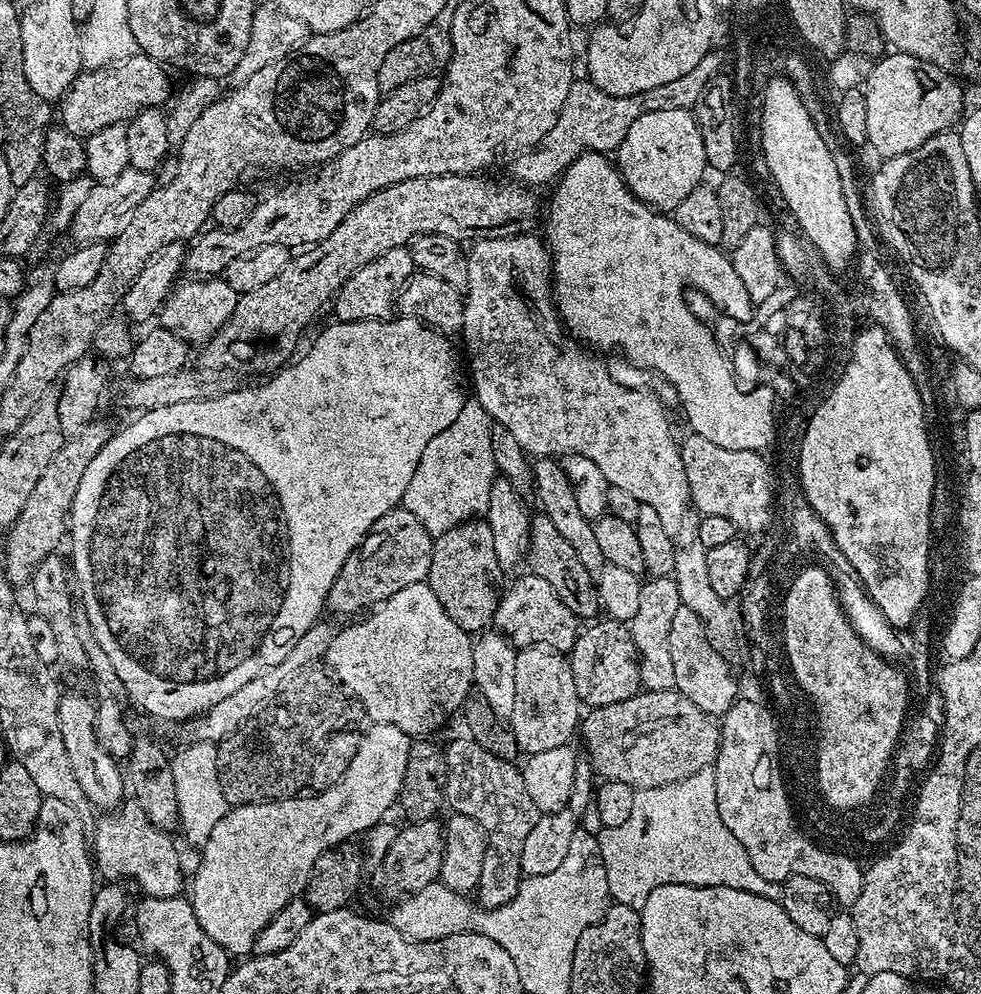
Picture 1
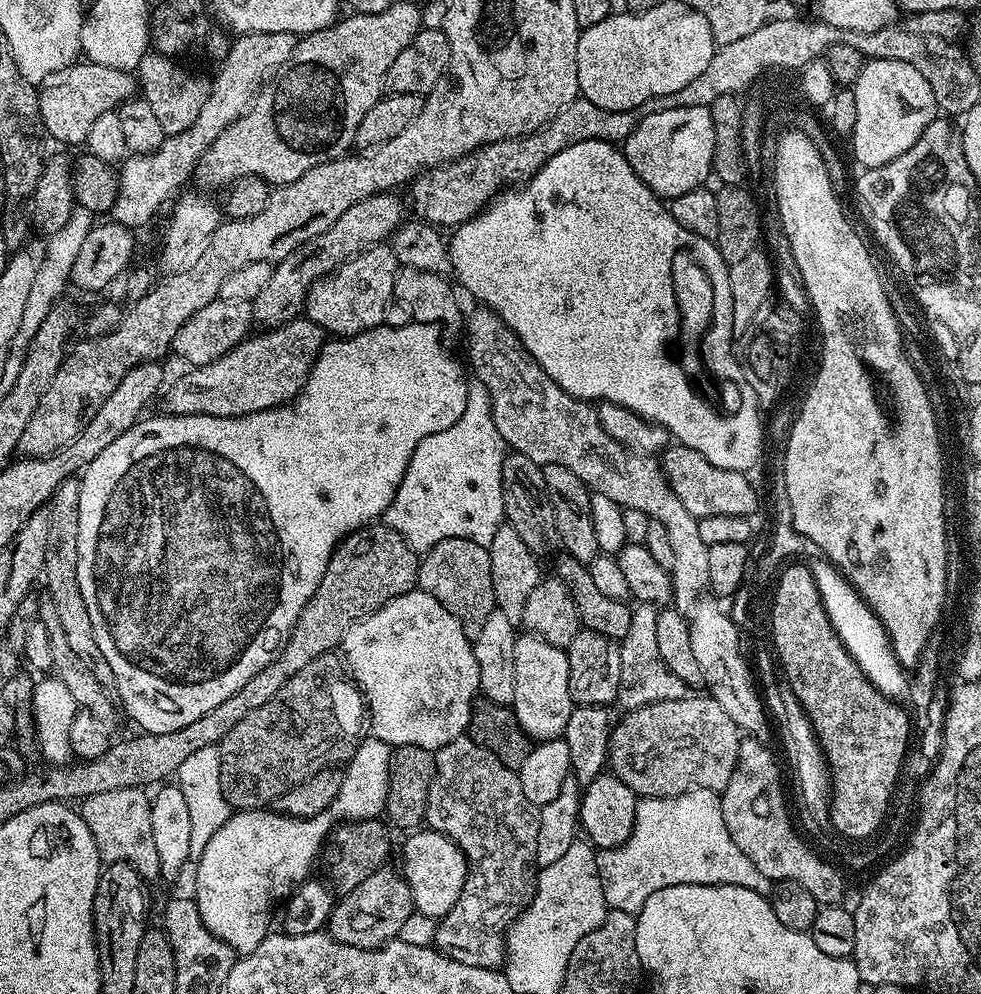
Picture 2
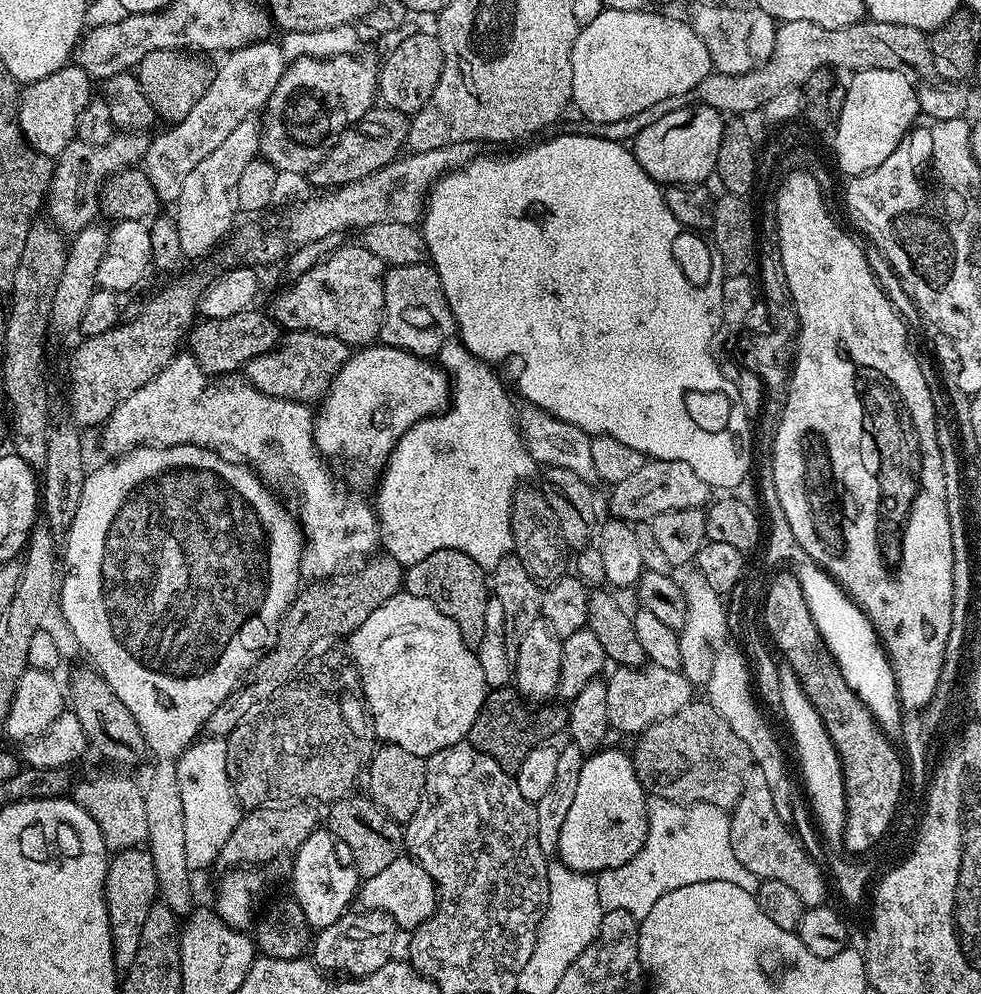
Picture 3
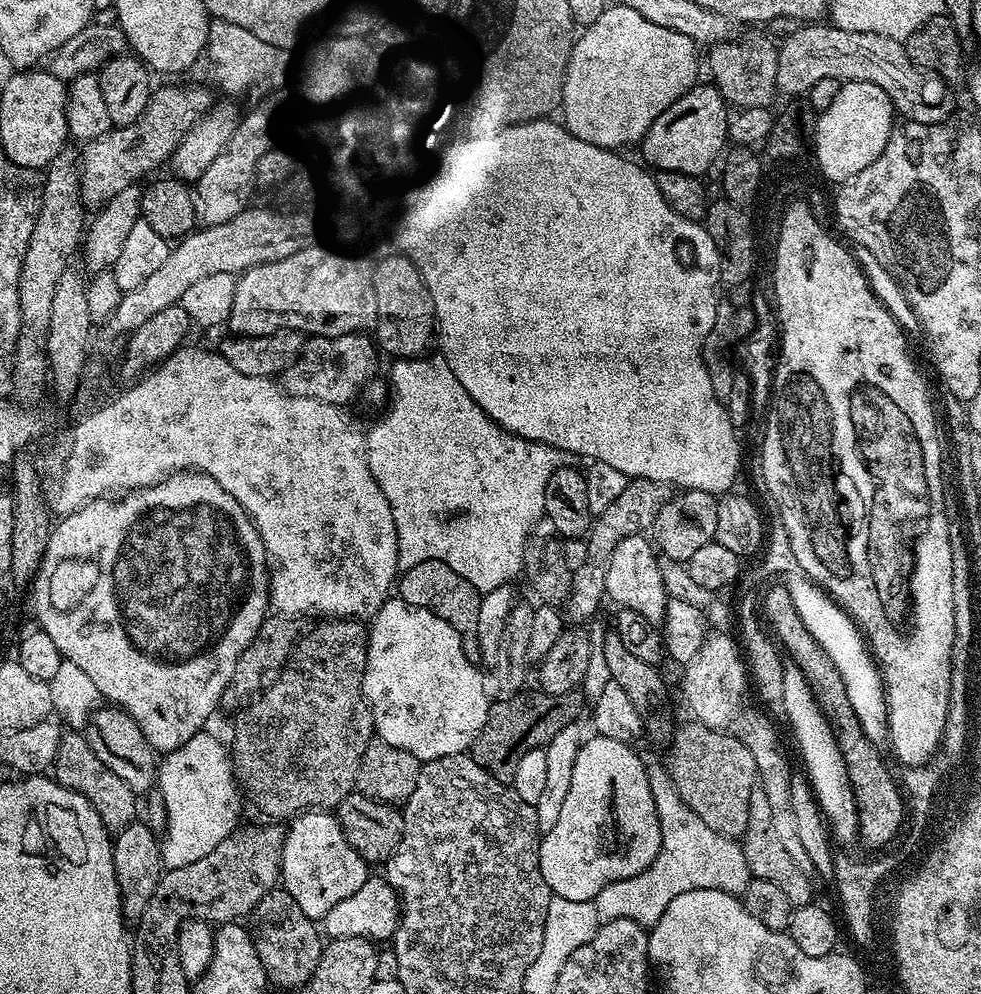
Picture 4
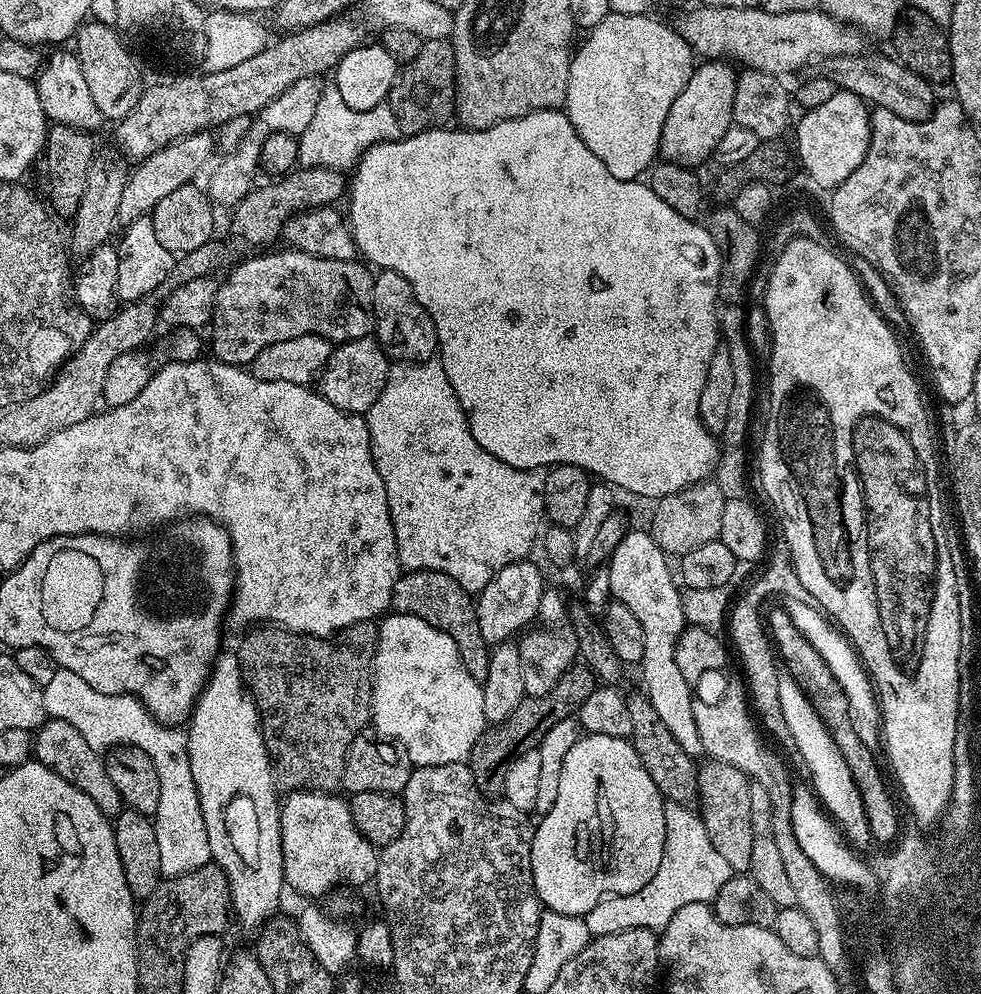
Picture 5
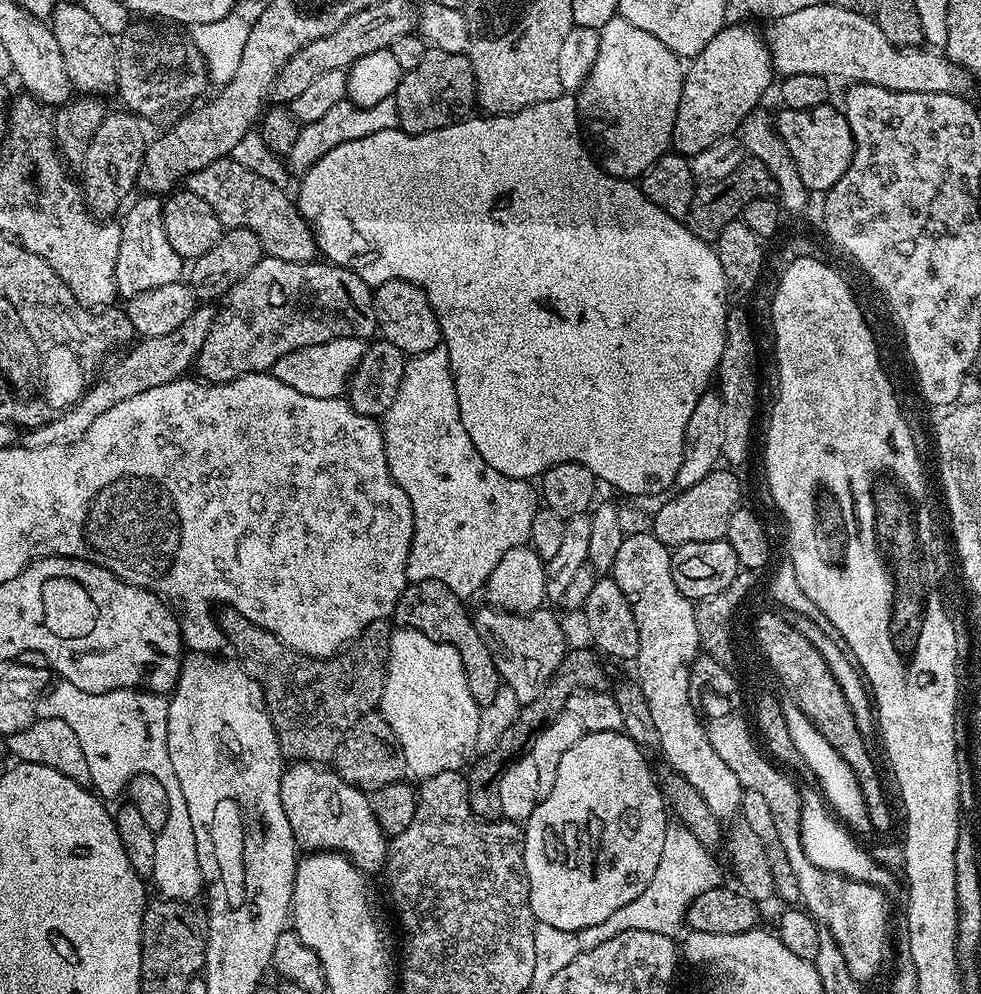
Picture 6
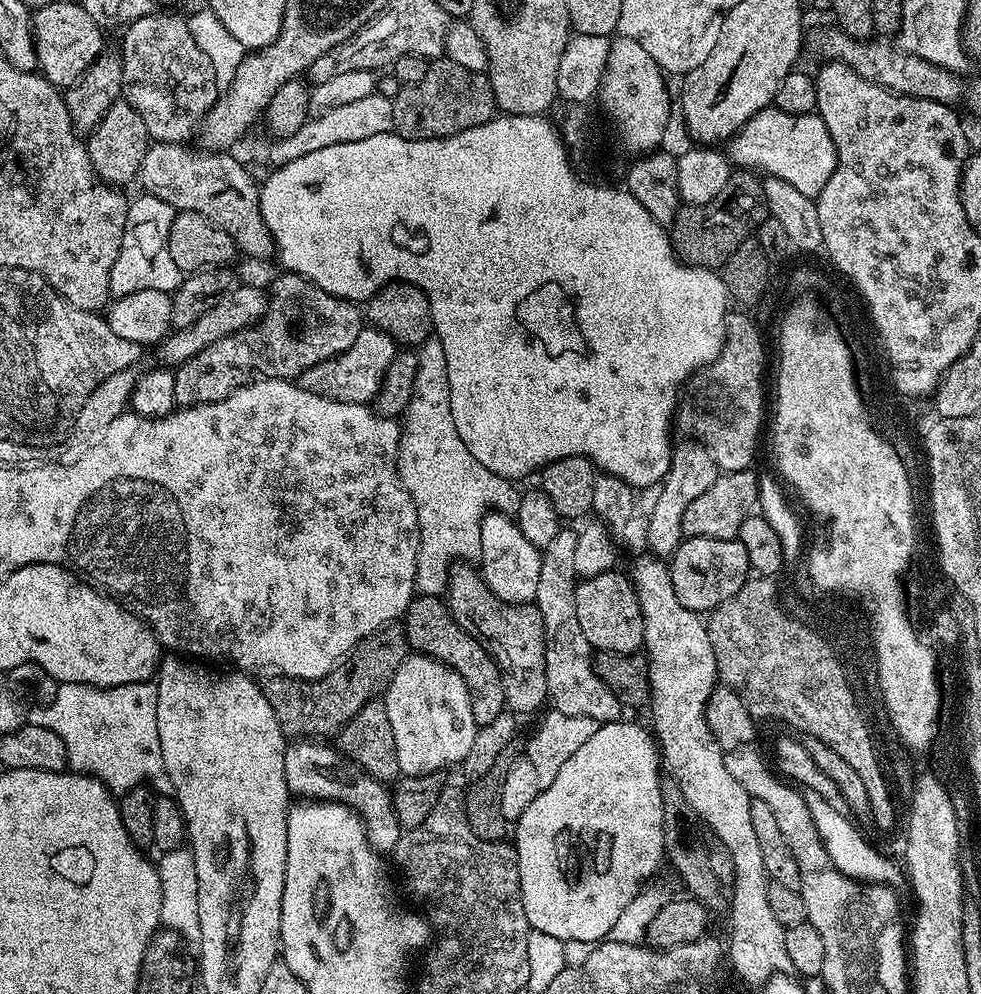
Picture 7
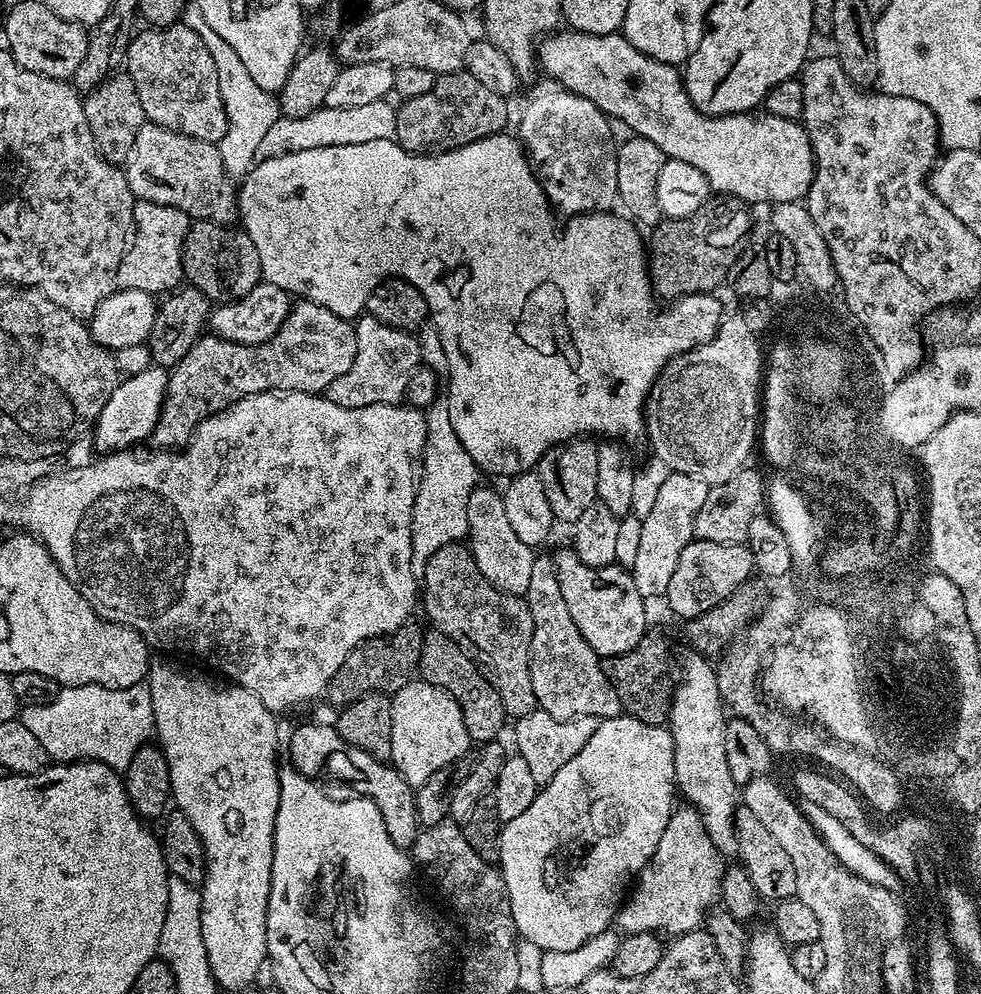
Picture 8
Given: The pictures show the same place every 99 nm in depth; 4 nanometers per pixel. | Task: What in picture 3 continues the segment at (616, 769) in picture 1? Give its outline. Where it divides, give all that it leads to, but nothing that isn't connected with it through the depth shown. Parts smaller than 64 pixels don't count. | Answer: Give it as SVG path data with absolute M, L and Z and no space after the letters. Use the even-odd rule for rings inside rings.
M693 702L682 706L678 714L662 718L657 724L651 724L644 732L639 733L636 749L631 749L632 764L636 768L636 777L645 793L661 796L675 804L709 804L725 810L736 807L738 798L753 771L753 759L746 742L730 730L726 718L707 702Z

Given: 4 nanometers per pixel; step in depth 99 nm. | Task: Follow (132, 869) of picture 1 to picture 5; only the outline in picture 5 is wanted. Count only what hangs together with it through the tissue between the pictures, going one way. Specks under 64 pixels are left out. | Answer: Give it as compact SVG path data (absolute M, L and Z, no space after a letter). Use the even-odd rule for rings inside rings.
M51 718L45 719L44 723L34 732L34 756L42 766L52 768L54 774L58 774L66 782L70 782L78 790L82 790L102 810L102 814L109 818L115 818L125 807L122 802L122 794L110 782L110 774L105 757L86 743L86 738L70 726L70 722L62 722Z

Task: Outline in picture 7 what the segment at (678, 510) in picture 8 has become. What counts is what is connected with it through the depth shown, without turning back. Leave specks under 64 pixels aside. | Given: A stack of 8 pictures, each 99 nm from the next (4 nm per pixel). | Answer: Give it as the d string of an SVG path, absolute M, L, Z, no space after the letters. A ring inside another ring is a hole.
M692 438L685 441L685 444L675 445L668 472L659 485L660 493L657 494L656 501L652 504L652 513L648 516L648 544L653 548L649 549L660 558L671 557L676 551L682 539L680 523L682 514L686 514L686 506L690 506L690 502L698 498L698 494L710 490L718 475L714 458L710 458L704 445Z

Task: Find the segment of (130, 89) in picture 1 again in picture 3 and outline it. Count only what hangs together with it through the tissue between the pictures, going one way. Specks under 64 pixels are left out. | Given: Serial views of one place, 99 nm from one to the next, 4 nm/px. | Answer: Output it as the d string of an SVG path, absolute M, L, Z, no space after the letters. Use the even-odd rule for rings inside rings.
M72 62L46 78L23 85L18 106L18 122L22 126L26 142L35 152L55 158L62 150L66 150L68 143L75 137L78 114L82 114L82 110L94 99L92 87L92 77Z

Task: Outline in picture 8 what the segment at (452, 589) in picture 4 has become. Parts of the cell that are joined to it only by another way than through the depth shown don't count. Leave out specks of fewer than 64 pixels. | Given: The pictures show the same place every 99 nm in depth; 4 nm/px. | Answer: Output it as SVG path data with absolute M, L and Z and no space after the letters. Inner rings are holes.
M435 630L424 632L424 645L420 655L419 679L430 682L442 690L446 690L458 702L462 710L462 722L466 722L469 741L492 742L504 728L506 717L502 698L498 698L498 690L492 685L491 679L482 671L479 664L468 653L462 651L458 645L446 634Z

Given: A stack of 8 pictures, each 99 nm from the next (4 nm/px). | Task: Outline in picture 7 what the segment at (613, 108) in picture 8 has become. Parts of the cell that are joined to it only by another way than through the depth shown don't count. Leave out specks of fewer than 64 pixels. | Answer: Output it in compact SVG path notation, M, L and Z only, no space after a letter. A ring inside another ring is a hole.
M774 106L763 108L758 114L754 114L748 119L740 127L740 131L732 137L726 152L737 169L756 170L754 168L761 168L764 174L777 176L783 184L794 186L794 190L813 198L820 195L822 186L826 186L830 174L834 174L836 165L836 147L830 138L830 130L826 130L826 122L822 122L820 116L817 116L815 112L786 114Z

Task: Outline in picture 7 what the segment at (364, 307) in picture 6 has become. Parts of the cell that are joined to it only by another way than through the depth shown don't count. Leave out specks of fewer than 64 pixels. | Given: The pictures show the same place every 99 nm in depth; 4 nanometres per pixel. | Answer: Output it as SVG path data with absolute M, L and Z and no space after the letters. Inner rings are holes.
M284 272L272 284L272 292L268 296L268 309L264 311L264 318L250 328L230 334L194 354L186 363L175 369L174 398L180 406L193 404L213 404L225 400L234 390L243 384L251 384L253 380L291 380L295 381L308 368L326 362L354 346L358 334L366 327L366 316L360 312L355 303L350 300L339 300L334 294L326 294L314 282L292 272Z

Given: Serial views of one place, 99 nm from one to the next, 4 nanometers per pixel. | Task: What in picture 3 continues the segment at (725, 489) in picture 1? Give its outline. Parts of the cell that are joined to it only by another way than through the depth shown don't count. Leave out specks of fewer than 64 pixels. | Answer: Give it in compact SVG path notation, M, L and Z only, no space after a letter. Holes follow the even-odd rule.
M645 459L636 473L630 474L626 482L618 482L612 489L612 497L608 500L608 508L617 520L651 521L658 514L666 514L670 510L686 510L687 508L704 508L710 500L710 489L686 462L677 460Z

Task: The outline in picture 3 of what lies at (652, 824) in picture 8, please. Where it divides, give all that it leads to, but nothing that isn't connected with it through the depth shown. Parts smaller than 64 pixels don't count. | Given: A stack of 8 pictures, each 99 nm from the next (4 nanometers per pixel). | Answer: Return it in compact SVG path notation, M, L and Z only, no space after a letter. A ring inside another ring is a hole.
M605 747L591 753L578 774L578 787L562 834L558 834L559 863L577 874L598 874L630 862L642 850L648 833L648 801L636 777L636 768L627 751Z

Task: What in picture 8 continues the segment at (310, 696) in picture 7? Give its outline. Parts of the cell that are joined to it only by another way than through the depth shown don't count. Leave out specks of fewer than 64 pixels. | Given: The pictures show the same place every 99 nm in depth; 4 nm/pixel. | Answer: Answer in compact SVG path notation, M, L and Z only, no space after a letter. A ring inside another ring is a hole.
M415 622L398 626L398 630L385 636L362 641L358 647L350 650L346 662L338 666L338 674L334 674L328 684L327 699L337 700L337 705L343 706L371 692L396 693L417 675L423 645L424 632Z

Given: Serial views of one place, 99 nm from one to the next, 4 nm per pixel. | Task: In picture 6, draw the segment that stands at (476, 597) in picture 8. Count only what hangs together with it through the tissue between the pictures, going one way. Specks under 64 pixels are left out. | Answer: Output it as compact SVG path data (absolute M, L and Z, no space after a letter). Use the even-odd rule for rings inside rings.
M491 606L483 607L474 612L472 621L478 634L482 634L482 642L486 642L486 650L490 650L493 658L496 659L496 669L503 687L514 690L514 698L518 698L518 702L522 706L534 702L534 698L538 698L538 694L542 694L542 690L547 686L552 675L560 669L560 663L566 651L564 628L560 625L559 618L551 612L551 607L548 606L525 613L502 612Z

